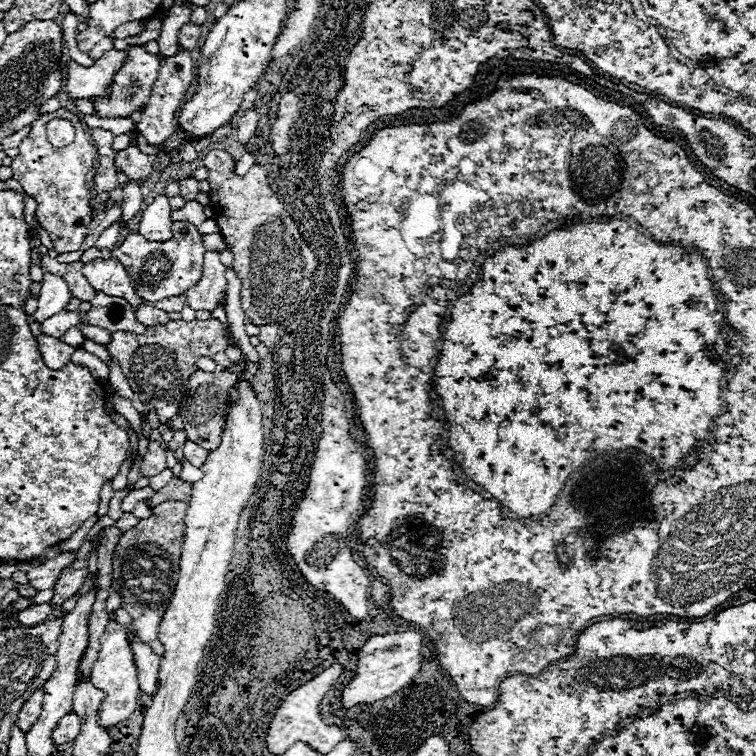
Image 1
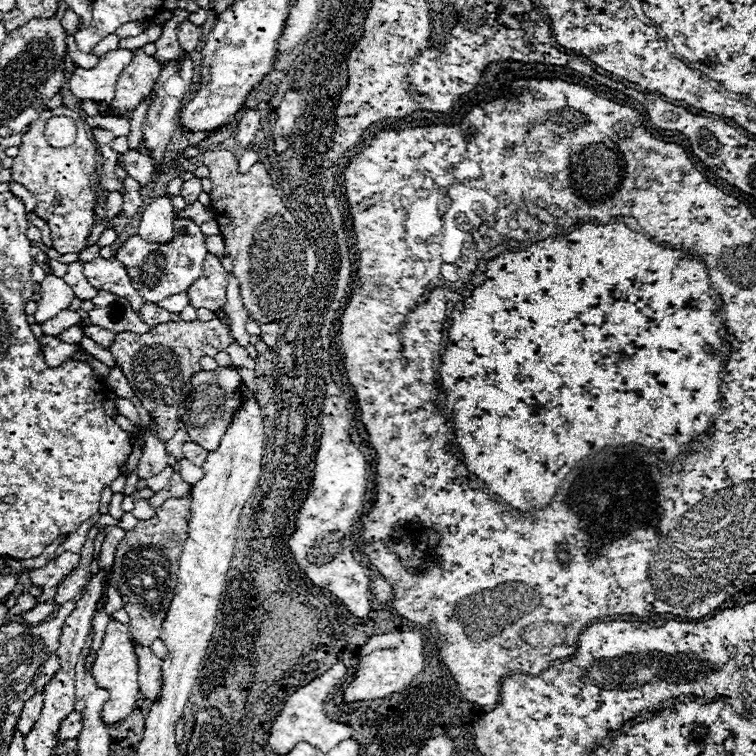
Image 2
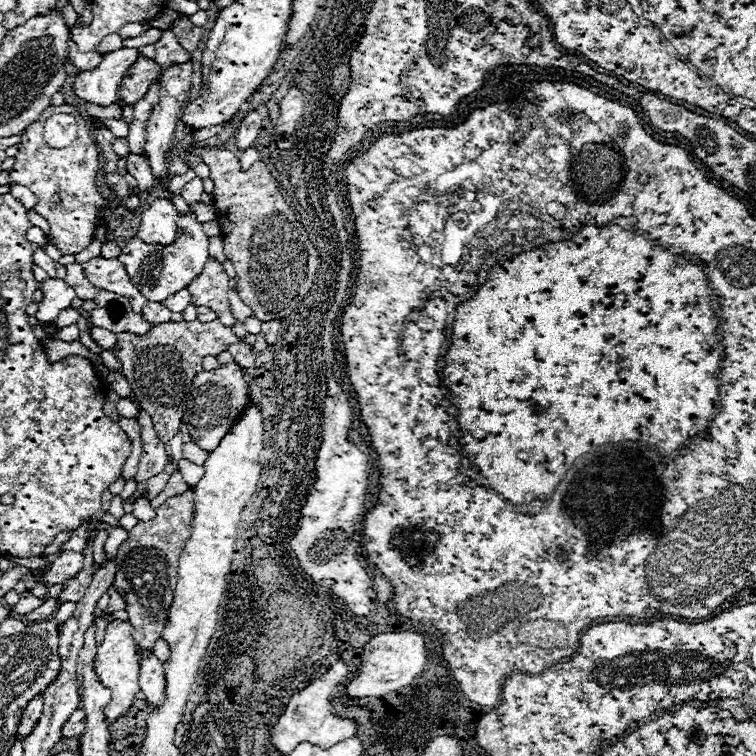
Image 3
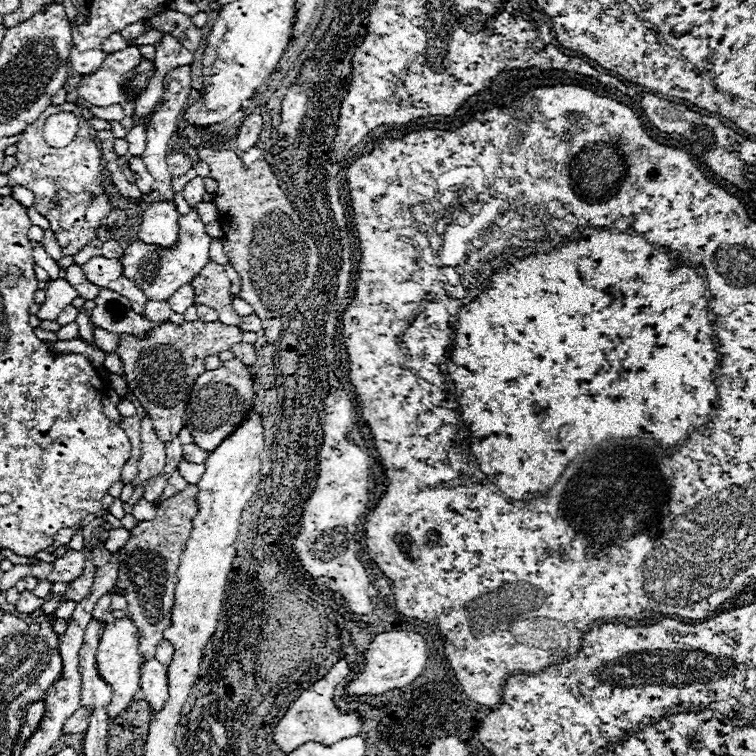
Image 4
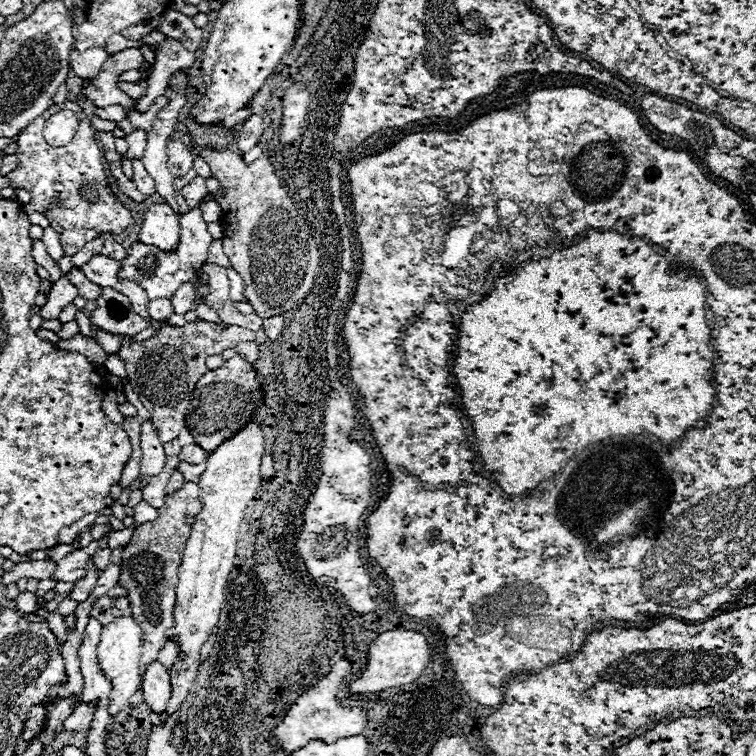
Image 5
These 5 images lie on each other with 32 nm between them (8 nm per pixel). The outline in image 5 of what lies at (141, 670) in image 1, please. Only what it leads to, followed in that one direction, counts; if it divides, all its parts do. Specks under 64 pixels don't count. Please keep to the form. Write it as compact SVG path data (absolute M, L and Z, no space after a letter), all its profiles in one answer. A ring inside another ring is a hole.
M160 662L148 666L148 672L144 674L142 682L142 692L144 702L152 712L156 714L166 712L166 704L172 696L172 684L170 684L170 672Z

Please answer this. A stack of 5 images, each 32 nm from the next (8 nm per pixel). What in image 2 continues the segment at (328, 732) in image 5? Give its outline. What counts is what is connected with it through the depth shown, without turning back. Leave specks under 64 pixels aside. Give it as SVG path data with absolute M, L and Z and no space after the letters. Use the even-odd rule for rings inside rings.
M336 662L322 676L318 676L316 680L312 680L310 684L306 684L304 688L300 688L288 696L282 712L276 716L276 722L272 724L270 738L268 738L268 744L276 754L290 752L290 748L294 748L294 744L298 744L298 742L308 742L308 744L320 748L322 752L328 752L338 742L348 740L352 736L352 726L348 722L336 722L326 714L326 696L344 674L346 674L346 666L342 662Z

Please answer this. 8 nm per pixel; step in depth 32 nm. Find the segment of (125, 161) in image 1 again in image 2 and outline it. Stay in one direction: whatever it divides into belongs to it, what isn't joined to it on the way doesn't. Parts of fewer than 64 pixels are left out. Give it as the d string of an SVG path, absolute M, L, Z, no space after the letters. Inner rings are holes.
M128 150L126 154L120 154L118 160L124 164L124 170L128 176L132 176L134 180L138 180L138 184L144 188L152 182L152 162L150 162L150 156L144 156L140 152L134 152L134 150Z

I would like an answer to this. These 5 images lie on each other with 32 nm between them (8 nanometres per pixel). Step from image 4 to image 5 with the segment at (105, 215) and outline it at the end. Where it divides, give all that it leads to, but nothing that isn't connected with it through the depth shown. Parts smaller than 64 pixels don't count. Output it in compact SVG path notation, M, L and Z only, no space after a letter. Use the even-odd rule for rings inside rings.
M66 100L64 104L50 106L42 116L38 116L32 124L28 124L26 130L18 134L16 144L18 144L16 158L20 164L16 170L8 174L10 186L24 188L32 194L30 204L34 206L36 212L44 214L50 220L50 226L56 232L60 232L60 244L66 256L74 256L86 242L98 238L102 232L120 234L130 224L132 214L112 192L102 162L104 154L96 144L90 120L76 102ZM60 110L74 110L80 124L74 138L66 146L54 148L46 144L46 140L42 138L42 128L44 122Z

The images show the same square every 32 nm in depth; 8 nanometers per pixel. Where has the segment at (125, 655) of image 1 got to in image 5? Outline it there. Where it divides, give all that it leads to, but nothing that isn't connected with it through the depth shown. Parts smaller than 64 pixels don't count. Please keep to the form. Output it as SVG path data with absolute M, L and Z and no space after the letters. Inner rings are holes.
M130 614L118 616L118 618L114 618L114 622L110 622L102 628L102 636L100 636L100 644L98 644L98 660L100 660L100 666L106 674L106 678L112 682L112 694L110 694L110 704L108 704L108 712L112 716L118 714L124 706L128 706L130 696L138 690L138 684L140 684L138 662L140 662L142 644L144 644L144 632Z

